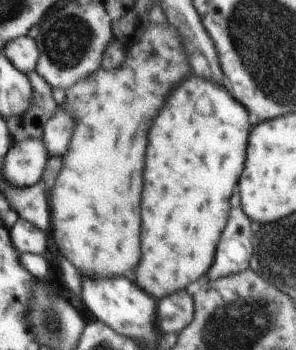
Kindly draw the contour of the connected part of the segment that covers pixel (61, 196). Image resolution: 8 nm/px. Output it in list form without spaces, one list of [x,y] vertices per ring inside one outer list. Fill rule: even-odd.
[[[149,24],[139,42],[131,46],[121,68],[97,69],[89,77],[82,78],[66,91],[61,110],[68,112],[75,126],[67,152],[62,156],[62,167],[48,203],[52,220],[51,234],[57,248],[80,272],[93,276],[117,276],[133,270],[141,256],[139,232],[141,232],[141,190],[143,190],[143,166],[147,150],[147,130],[151,118],[159,114],[171,88],[191,72],[189,60],[183,52],[183,40],[171,24]]]

